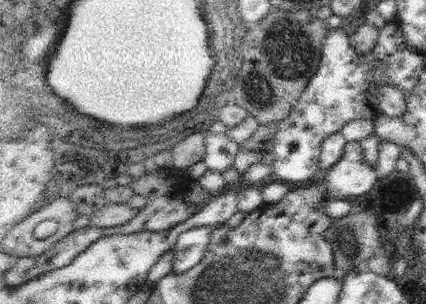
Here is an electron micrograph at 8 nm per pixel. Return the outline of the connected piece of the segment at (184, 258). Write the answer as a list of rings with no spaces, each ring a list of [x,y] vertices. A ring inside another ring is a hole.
[[[218,226],[197,227],[182,234],[175,246],[175,273],[189,272],[205,258]]]

